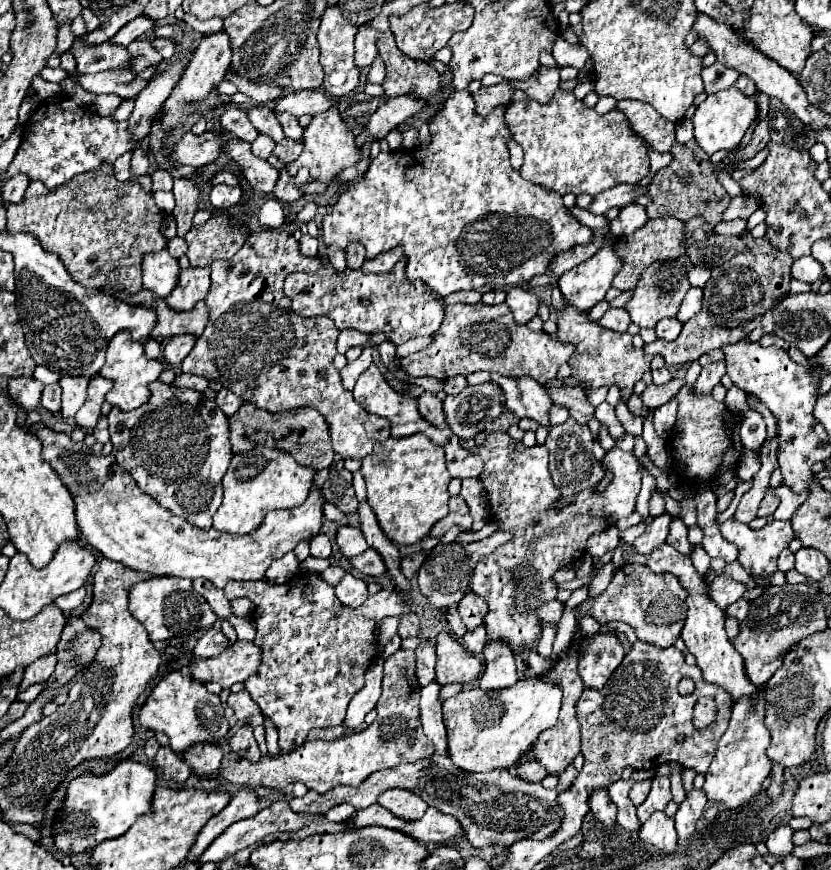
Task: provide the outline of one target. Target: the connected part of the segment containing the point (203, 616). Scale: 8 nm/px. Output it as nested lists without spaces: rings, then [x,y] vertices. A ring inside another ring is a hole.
[[[153,577],[147,581],[139,581],[129,595],[129,609],[133,617],[137,617],[151,641],[167,641],[175,637],[191,637],[195,633],[203,633],[211,629],[217,621],[209,603],[205,603],[203,595],[199,595],[189,579],[173,579],[173,577]]]

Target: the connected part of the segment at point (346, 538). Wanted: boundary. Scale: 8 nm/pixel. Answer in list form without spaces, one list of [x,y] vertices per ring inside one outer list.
[[[339,525],[339,529],[337,529],[337,545],[339,545],[341,553],[347,559],[351,559],[355,555],[361,555],[369,547],[365,543],[365,537],[361,535],[361,529],[347,527],[347,525]]]

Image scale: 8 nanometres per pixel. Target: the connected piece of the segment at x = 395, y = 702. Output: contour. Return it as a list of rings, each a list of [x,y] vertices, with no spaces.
[[[399,649],[395,655],[391,655],[385,661],[385,677],[383,677],[383,693],[377,701],[377,719],[365,727],[359,733],[351,733],[345,737],[339,737],[335,741],[307,741],[301,747],[293,749],[291,753],[283,753],[281,757],[269,757],[263,755],[257,763],[245,761],[235,753],[229,753],[223,757],[221,763],[221,777],[225,777],[227,781],[241,785],[241,787],[271,787],[271,789],[283,789],[289,783],[301,781],[305,783],[309,789],[317,791],[317,793],[325,793],[337,785],[351,785],[357,787],[361,785],[373,771],[379,769],[391,769],[397,767],[401,763],[417,763],[417,759],[425,759],[433,755],[433,743],[425,737],[423,729],[421,729],[421,719],[419,719],[419,681],[415,677],[415,653],[413,651],[403,651]]]

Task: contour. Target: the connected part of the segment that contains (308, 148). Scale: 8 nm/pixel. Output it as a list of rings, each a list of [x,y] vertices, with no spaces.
[[[331,107],[329,111],[313,117],[309,127],[305,129],[305,149],[301,157],[288,163],[286,169],[292,177],[295,177],[300,168],[309,167],[311,177],[317,183],[323,183],[329,187],[339,181],[339,175],[347,167],[357,167],[359,161],[361,161],[361,149],[355,145],[355,135],[341,123],[337,107]]]

